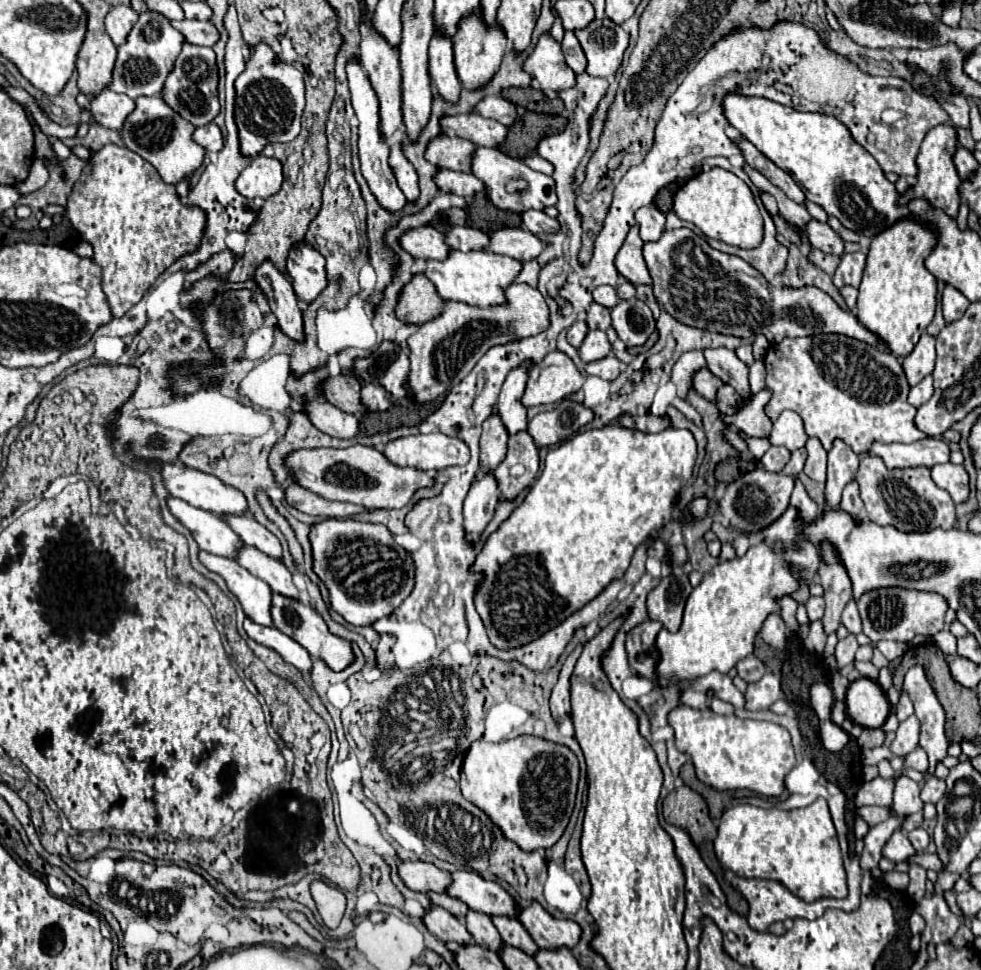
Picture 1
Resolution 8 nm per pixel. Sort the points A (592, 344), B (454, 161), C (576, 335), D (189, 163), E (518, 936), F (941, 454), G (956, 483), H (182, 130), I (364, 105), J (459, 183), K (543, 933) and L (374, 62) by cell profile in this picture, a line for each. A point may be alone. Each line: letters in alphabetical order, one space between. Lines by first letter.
A
B
C
D H
E
F
G
I
J
K
L

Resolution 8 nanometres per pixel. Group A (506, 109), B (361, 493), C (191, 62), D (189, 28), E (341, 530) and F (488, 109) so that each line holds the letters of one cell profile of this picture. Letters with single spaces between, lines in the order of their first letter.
A F
B
C
D
E

